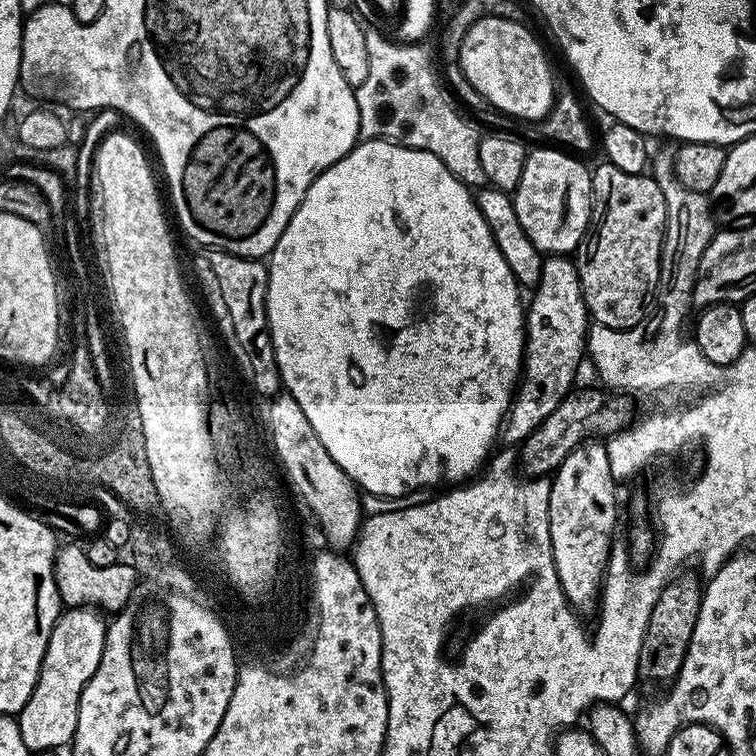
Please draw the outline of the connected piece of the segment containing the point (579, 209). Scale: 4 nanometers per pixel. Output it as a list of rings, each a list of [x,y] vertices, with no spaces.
[[[556,146],[535,148],[529,151],[526,166],[522,170],[522,182],[518,182],[512,196],[514,210],[518,214],[518,222],[522,222],[522,230],[534,242],[534,246],[542,254],[572,254],[579,249],[592,218],[592,174],[589,165],[584,165],[583,159],[569,154]]]

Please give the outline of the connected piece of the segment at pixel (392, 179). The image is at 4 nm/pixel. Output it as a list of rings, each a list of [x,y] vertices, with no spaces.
[[[364,140],[357,143],[356,147],[349,150],[341,160],[334,162],[334,166],[319,173],[313,180],[311,186],[306,190],[298,210],[290,218],[282,238],[278,238],[278,242],[272,247],[266,263],[268,266],[268,329],[272,335],[272,345],[276,355],[276,365],[280,371],[281,385],[294,398],[294,402],[298,402],[298,406],[302,406],[303,412],[306,413],[306,419],[310,421],[310,426],[314,426],[314,434],[318,434],[322,446],[326,446],[326,454],[330,454],[330,458],[334,458],[334,462],[338,462],[340,469],[352,479],[352,483],[356,485],[357,489],[370,495],[400,496],[418,490],[424,485],[436,486],[439,480],[449,480],[447,483],[452,486],[471,481],[485,467],[486,461],[493,455],[492,443],[498,440],[501,435],[502,425],[508,415],[508,407],[512,404],[512,397],[522,375],[526,308],[522,300],[520,304],[522,289],[516,283],[510,266],[506,266],[506,258],[502,258],[502,250],[498,250],[498,246],[494,242],[494,234],[490,234],[490,226],[486,222],[486,218],[482,218],[476,205],[475,195],[470,191],[469,185],[460,181],[441,160],[434,158],[434,154],[430,154],[426,150],[406,148],[402,144],[392,143],[391,140]]]

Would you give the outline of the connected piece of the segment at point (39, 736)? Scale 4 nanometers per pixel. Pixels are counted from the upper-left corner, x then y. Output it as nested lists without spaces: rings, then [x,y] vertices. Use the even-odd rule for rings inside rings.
[[[87,606],[61,611],[60,617],[56,619],[50,642],[46,646],[46,654],[42,658],[34,694],[30,694],[30,702],[26,702],[26,706],[18,714],[22,742],[26,742],[29,753],[48,752],[51,748],[62,747],[63,744],[64,747],[71,745],[72,736],[78,726],[78,706],[82,690],[86,682],[94,678],[98,662],[102,662],[105,631],[105,617],[97,609]]]

